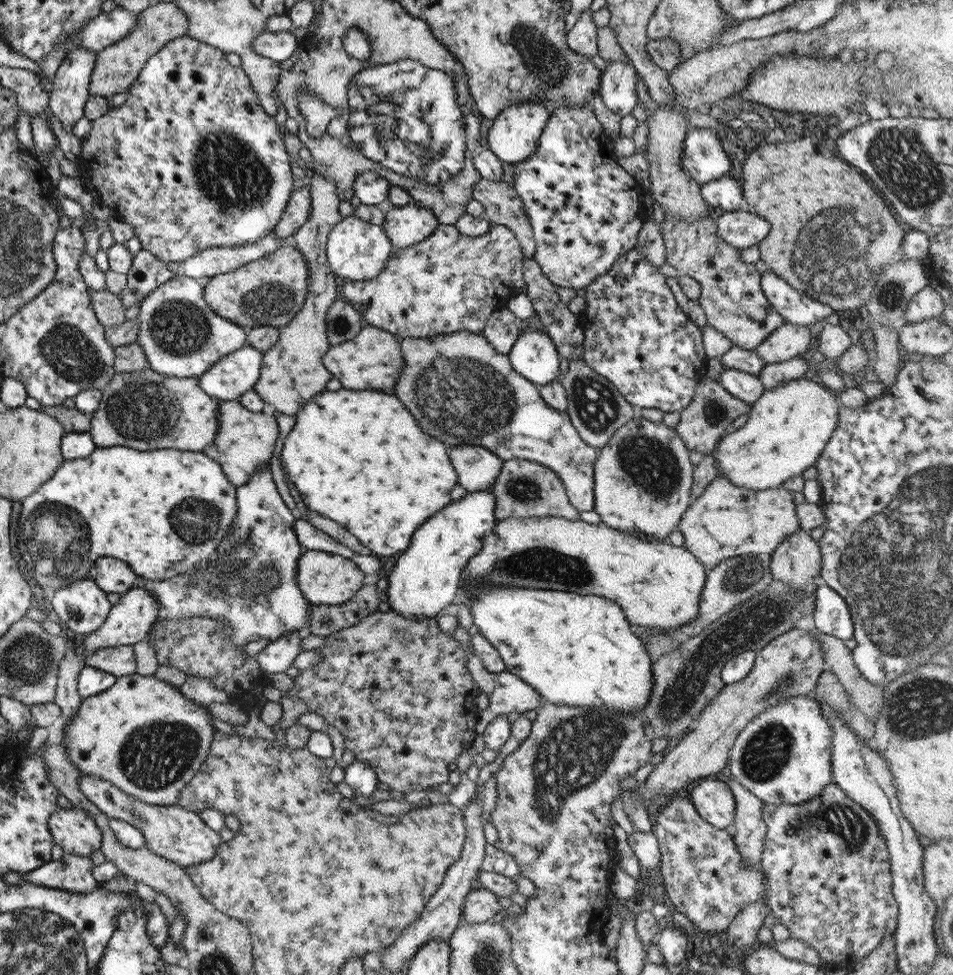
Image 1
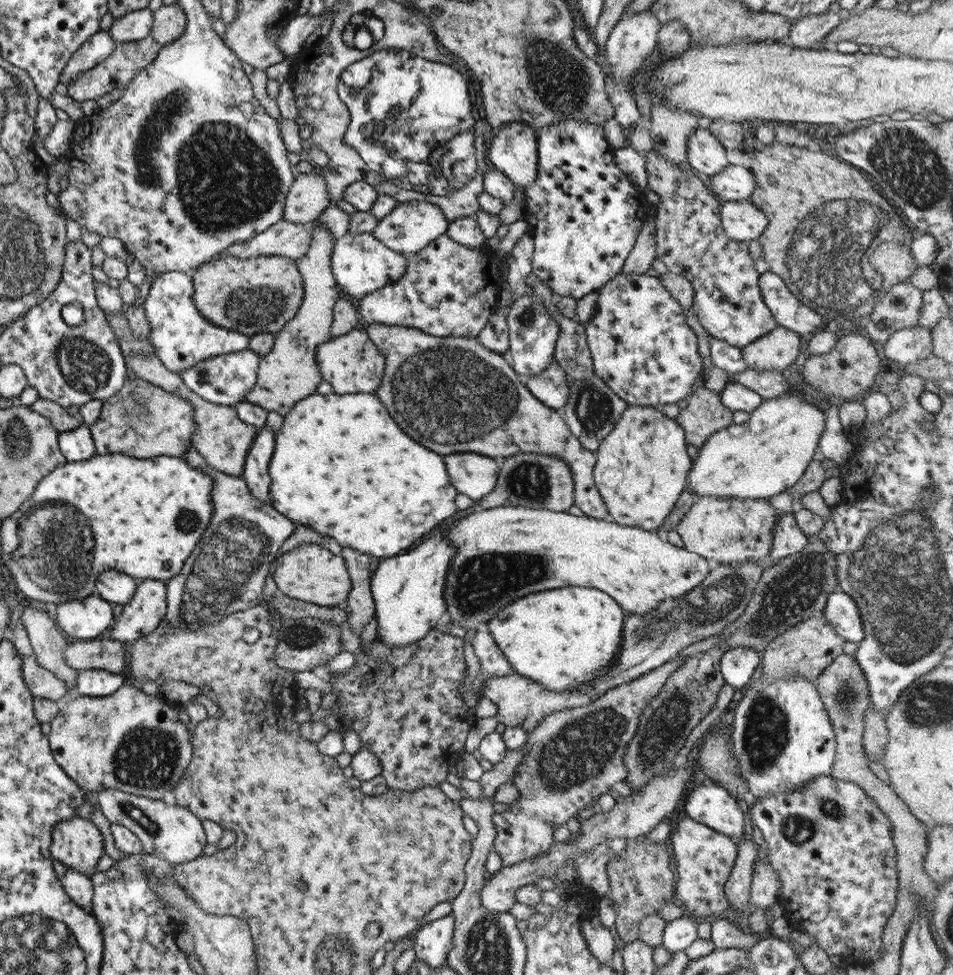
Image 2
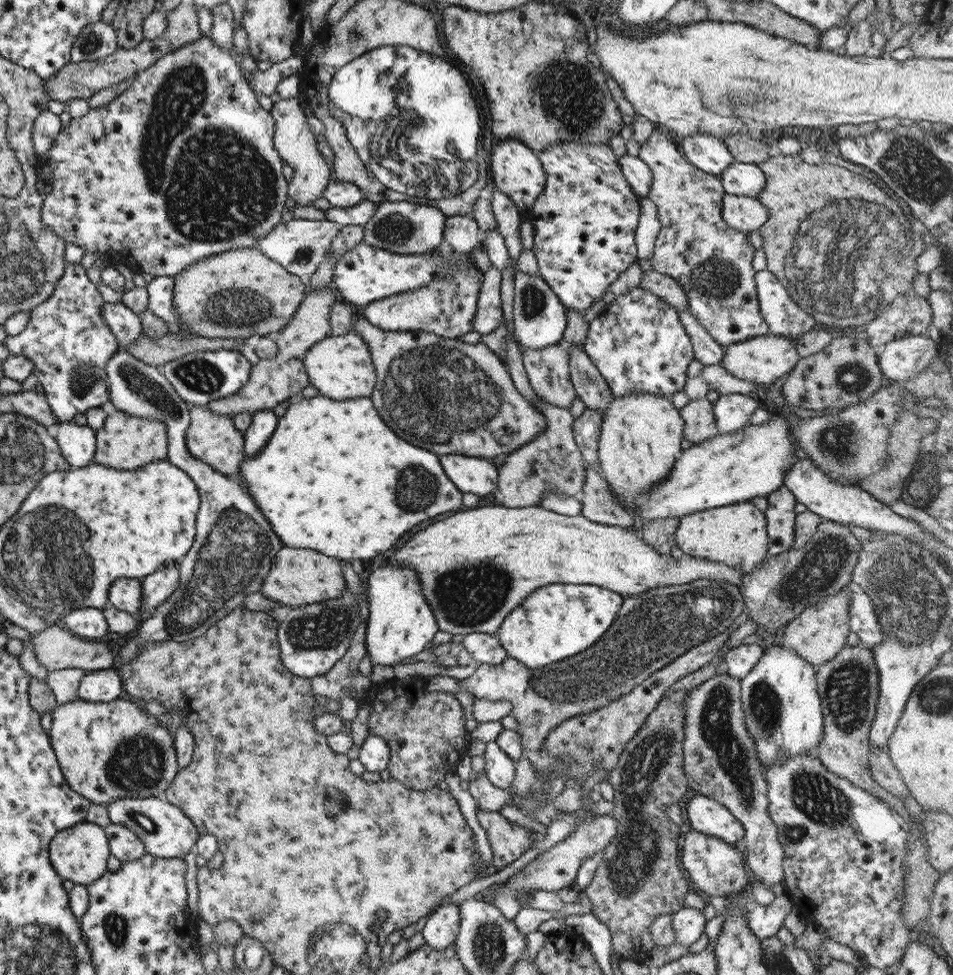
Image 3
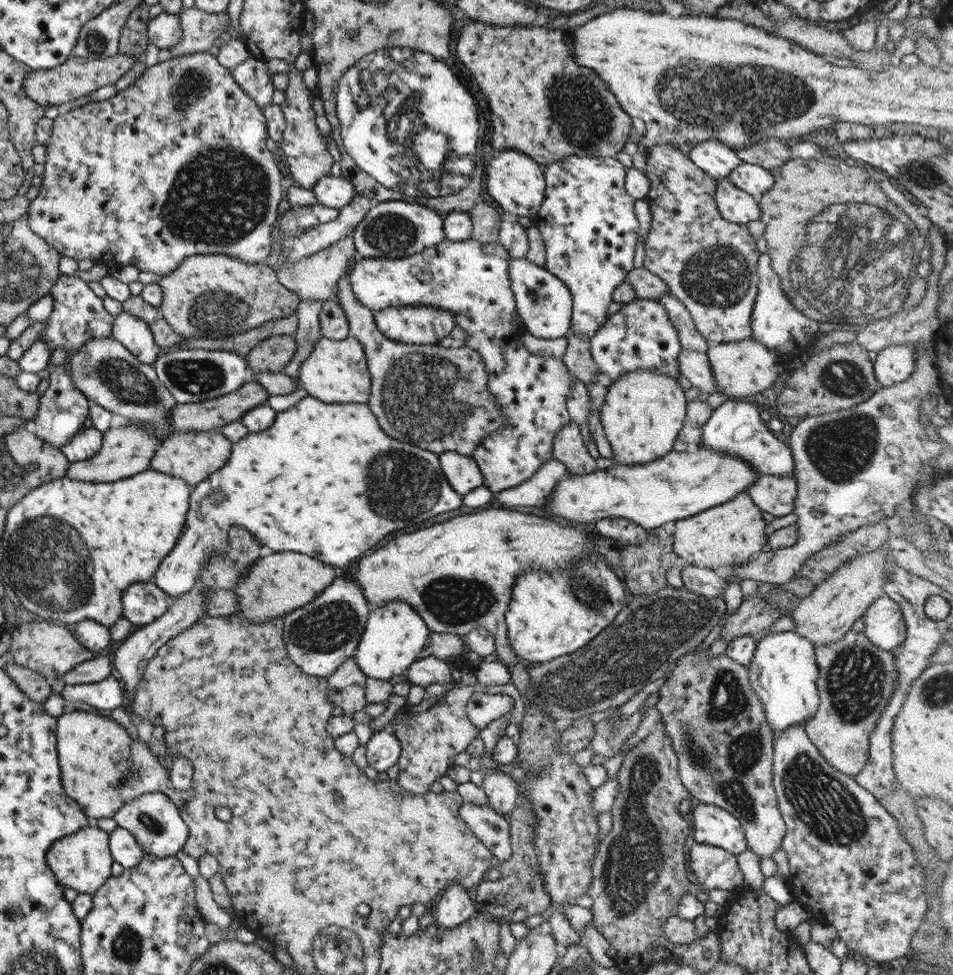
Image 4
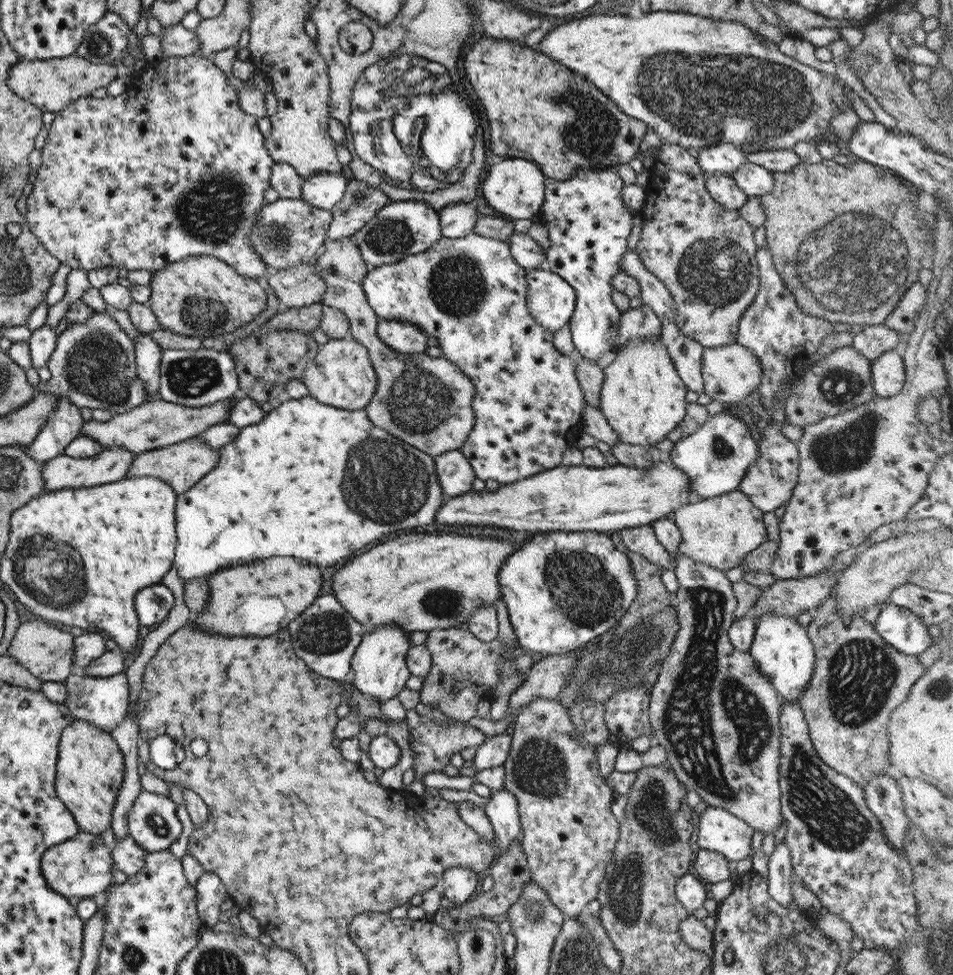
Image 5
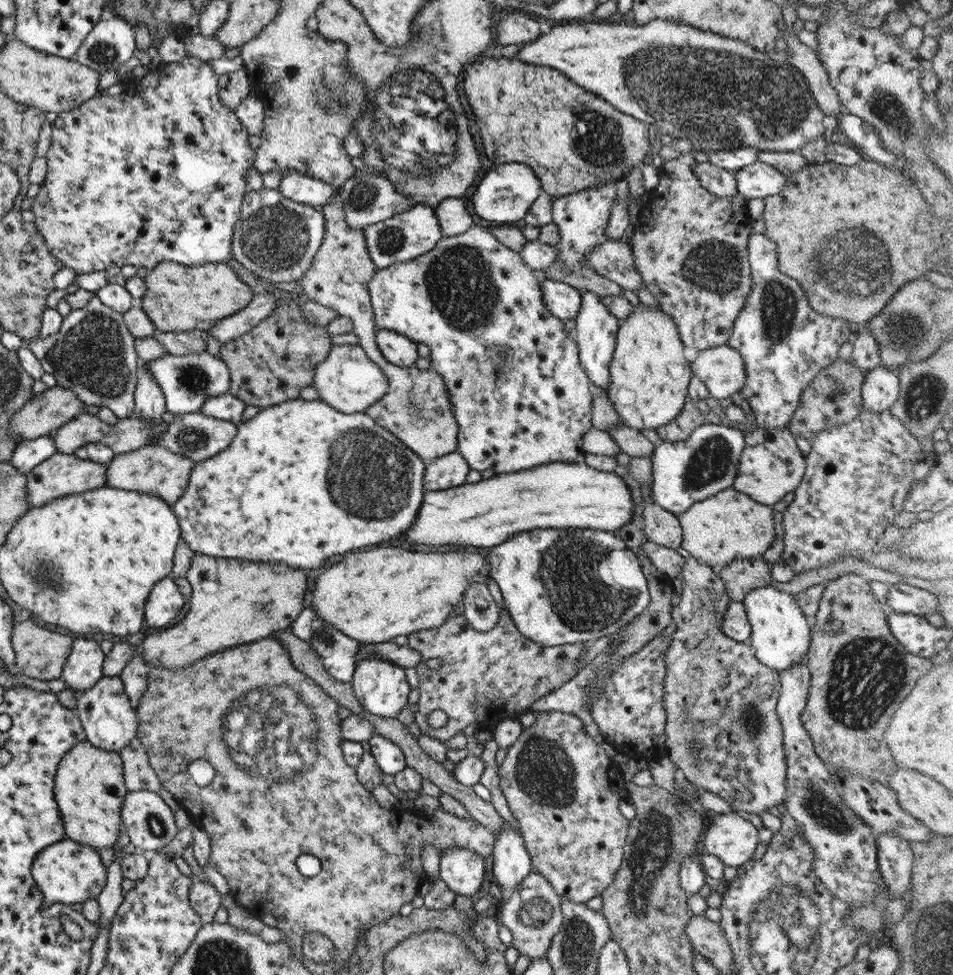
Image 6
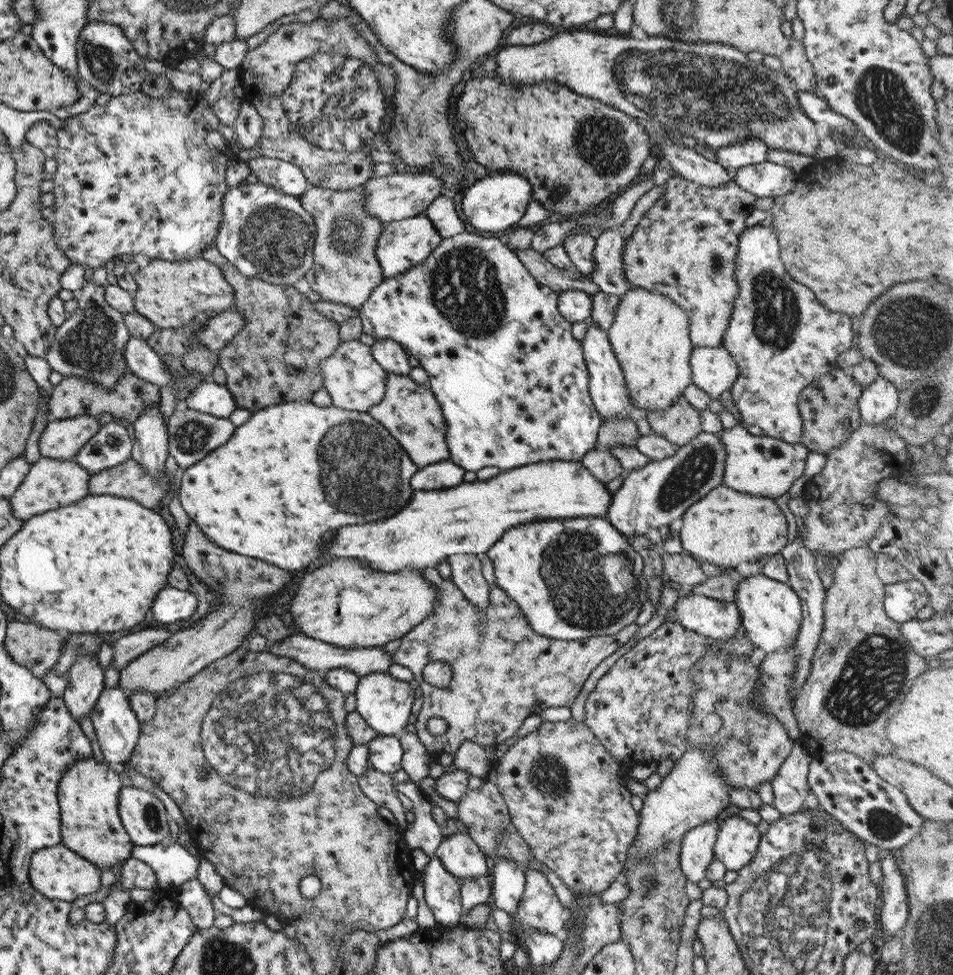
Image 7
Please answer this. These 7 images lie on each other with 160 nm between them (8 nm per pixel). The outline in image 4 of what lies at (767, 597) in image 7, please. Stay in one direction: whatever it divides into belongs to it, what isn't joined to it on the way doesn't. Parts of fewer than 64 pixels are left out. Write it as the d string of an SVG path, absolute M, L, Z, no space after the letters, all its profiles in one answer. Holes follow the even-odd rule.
M773 632L760 638L749 661L747 680L749 687L762 702L762 707L771 727L773 738L791 725L801 725L816 709L819 697L816 689L818 670L814 657L814 646L795 632Z

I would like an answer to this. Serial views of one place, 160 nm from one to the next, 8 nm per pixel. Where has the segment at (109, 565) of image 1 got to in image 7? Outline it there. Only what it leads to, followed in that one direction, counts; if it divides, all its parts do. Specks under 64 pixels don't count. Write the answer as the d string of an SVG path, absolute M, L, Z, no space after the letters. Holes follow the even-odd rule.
M164 586L151 605L152 619L159 624L167 625L188 619L197 608L197 600L191 590L177 590Z

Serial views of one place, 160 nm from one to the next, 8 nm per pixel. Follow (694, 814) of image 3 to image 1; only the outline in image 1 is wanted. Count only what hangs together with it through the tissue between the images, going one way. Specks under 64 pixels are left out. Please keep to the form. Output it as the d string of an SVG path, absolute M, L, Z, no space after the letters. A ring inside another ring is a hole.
M706 777L692 783L686 793L696 813L712 827L723 830L734 821L735 799L727 783Z

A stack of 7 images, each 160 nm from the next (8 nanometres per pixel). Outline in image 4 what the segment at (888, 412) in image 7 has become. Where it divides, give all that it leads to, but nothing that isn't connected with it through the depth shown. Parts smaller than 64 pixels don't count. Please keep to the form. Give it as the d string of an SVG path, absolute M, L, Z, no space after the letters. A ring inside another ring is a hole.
M911 344L888 346L872 357L872 371L881 388L909 378L916 365L916 354Z

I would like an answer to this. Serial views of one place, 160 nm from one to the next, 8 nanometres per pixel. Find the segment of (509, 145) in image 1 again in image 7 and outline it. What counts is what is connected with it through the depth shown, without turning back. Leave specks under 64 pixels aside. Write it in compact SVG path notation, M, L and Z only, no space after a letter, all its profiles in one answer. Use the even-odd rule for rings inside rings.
M493 172L489 176L477 180L469 186L461 198L461 212L465 220L481 232L499 232L516 226L516 222L523 216L531 197L531 184L522 176L509 172Z

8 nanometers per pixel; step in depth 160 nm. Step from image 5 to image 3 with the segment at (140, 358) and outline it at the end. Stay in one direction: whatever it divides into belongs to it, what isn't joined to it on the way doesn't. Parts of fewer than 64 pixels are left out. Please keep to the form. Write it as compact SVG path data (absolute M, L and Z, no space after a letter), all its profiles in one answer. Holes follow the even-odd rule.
M120 301L115 303L104 302L102 315L121 350L135 342L142 334L138 314L129 310Z

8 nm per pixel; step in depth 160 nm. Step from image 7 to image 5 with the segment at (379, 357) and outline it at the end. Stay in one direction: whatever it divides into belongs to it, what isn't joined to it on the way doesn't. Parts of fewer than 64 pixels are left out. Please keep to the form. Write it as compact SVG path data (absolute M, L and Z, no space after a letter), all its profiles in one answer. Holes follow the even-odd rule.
M383 320L376 322L376 335L393 351L419 353L427 348L427 335L410 322Z

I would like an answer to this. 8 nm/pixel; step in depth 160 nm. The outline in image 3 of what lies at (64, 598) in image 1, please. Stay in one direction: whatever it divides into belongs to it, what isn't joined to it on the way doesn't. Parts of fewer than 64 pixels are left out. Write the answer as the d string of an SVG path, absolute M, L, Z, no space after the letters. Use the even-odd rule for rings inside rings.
M95 608L71 609L59 622L63 622L72 635L83 640L97 640L108 632L102 611Z

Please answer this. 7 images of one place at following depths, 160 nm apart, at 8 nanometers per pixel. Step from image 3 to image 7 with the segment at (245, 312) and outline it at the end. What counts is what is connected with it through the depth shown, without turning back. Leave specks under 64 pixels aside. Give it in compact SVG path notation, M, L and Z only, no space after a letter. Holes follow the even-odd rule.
M150 260L142 262L132 274L136 289L132 294L134 310L157 328L181 328L194 320L200 312L217 314L232 310L234 294L223 278L220 265L195 260Z

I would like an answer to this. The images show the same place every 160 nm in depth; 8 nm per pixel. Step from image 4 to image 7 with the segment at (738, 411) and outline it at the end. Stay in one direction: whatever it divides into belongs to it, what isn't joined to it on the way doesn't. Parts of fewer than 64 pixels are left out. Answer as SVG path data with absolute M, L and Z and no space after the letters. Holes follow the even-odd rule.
M701 431L687 444L678 446L673 454L663 460L650 460L643 468L627 472L621 486L612 494L604 517L629 542L636 534L646 534L649 528L662 529L668 526L669 522L681 518L689 506L703 498L712 488L722 484L725 457L718 434Z

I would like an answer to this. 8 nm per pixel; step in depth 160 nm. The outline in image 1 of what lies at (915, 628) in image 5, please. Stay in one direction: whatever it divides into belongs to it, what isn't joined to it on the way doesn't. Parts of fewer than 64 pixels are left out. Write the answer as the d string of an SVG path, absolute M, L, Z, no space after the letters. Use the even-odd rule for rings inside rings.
M823 583L817 586L813 608L813 621L817 631L843 642L853 639L853 622L849 616L849 608L832 588Z

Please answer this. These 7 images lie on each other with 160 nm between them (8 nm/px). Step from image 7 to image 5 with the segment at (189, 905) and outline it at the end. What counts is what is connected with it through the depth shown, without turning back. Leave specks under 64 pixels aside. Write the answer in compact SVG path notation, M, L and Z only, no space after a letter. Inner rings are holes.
M203 871L194 885L195 908L204 929L211 928L218 922L219 906L227 896L226 886L221 884L213 872Z

